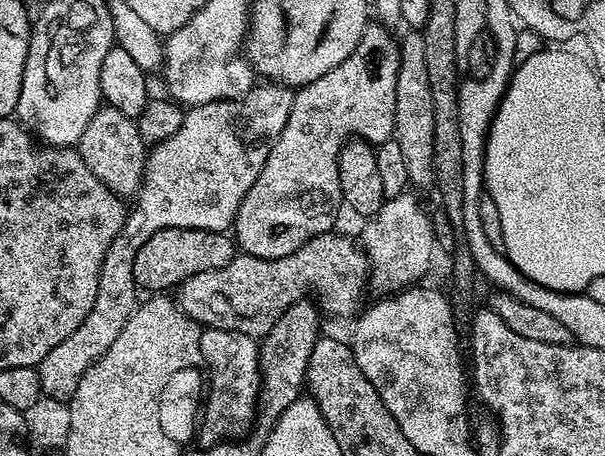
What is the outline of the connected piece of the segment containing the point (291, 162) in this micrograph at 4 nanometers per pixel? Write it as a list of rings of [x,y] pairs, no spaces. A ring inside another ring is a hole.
[[[378,21],[368,22],[357,49],[353,49],[353,53],[349,53],[349,57],[345,57],[337,69],[329,69],[325,77],[317,77],[317,81],[295,91],[295,100],[289,109],[289,121],[285,121],[281,137],[273,141],[265,169],[261,169],[257,181],[253,181],[253,189],[245,193],[235,215],[233,238],[242,254],[262,259],[285,257],[301,249],[301,245],[313,237],[336,226],[334,223],[339,215],[339,207],[344,206],[339,180],[339,154],[344,143],[354,137],[378,145],[388,142],[395,133],[399,43],[391,40],[387,31],[390,30]]]

